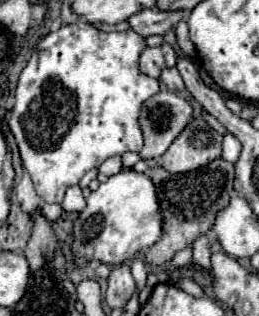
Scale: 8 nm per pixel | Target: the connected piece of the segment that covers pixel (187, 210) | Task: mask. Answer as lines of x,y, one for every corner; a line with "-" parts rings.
215,159
209,165
183,175
173,175
165,171
161,165
151,167
147,173
157,187
161,213
165,217
165,223
163,223
165,233
153,247
149,247
145,255
145,263
161,265
171,261
177,251
189,247
199,235
207,233
213,227
217,211
223,209
231,199
235,171
233,171
233,165
227,163
225,159

